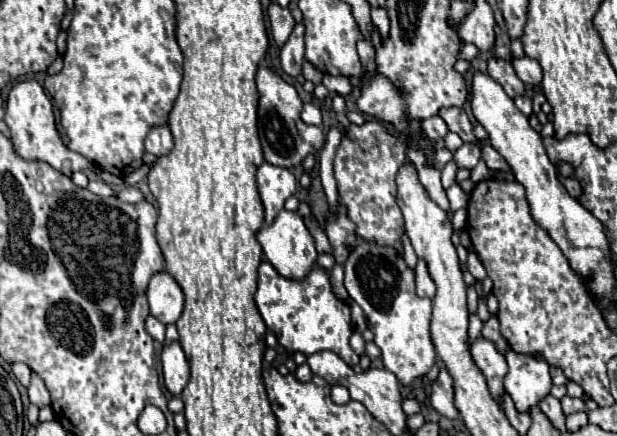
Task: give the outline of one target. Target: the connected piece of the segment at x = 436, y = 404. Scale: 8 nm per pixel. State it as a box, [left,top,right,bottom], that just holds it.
[429,367,459,419]

